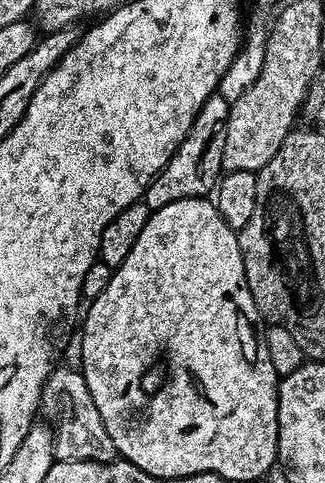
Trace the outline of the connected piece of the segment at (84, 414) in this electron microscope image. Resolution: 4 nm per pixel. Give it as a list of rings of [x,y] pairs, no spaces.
[[[56,367],[45,382],[41,404],[44,409],[55,408],[53,431],[56,460],[109,464],[116,459],[113,438],[109,438],[105,422],[101,422],[101,414],[97,414],[97,406],[93,406],[93,394],[89,394],[89,386],[82,371],[75,369],[74,372],[71,368]]]

